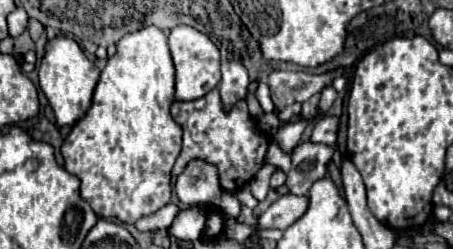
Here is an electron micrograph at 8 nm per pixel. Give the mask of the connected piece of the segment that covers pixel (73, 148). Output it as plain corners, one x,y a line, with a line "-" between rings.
146,26
146,28
140,28
136,32
130,32
130,34
122,36
116,42
116,56
108,58
108,64
102,70
102,76
100,76
100,82
96,86
94,100
92,100
92,106
90,106
88,114
80,122
74,124
74,128
64,138
62,148
60,148
62,156
64,156
64,168
80,180
80,196
92,206
92,210
98,216
102,216
102,218
116,218
116,220
120,220
124,224
134,224
138,218
148,216
148,214
156,212
158,208
162,208
162,206
166,206
170,202
170,194
172,194
170,170
174,166
174,160
180,154
180,148
182,148
182,130
178,130
178,124
170,118
170,104
172,102
174,102
174,64
172,64
172,58
170,58
166,34
160,28
156,28
156,26

